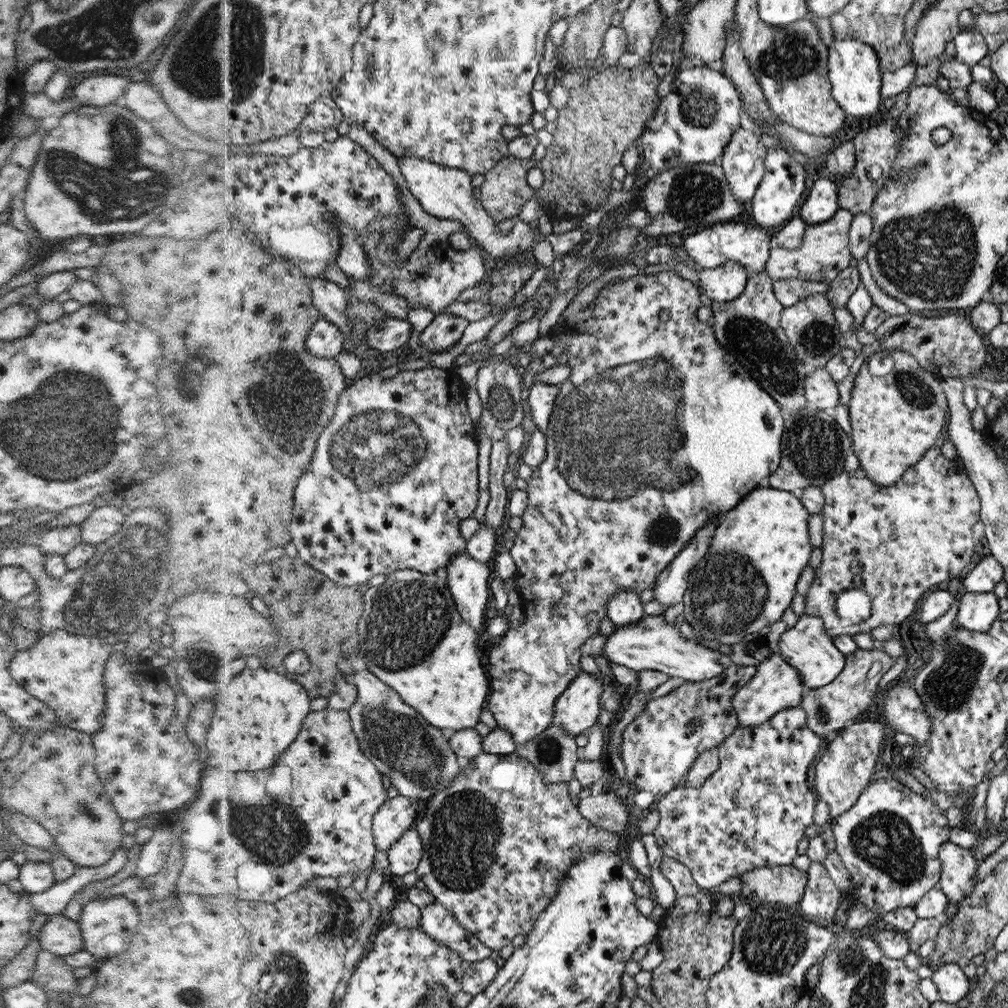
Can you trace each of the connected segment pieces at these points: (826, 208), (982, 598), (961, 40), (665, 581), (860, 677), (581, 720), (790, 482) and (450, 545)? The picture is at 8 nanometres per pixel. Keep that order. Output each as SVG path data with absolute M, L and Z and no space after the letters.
M823 173L816 176L808 192L808 200L804 200L804 206L800 208L800 218L806 226L826 223L835 217L838 207L837 184L827 176L827 173Z
M993 592L965 593L959 599L956 622L962 628L974 632L986 632L1001 614L998 607L999 598Z
M962 29L953 39L956 49L955 57L963 64L973 67L976 64L984 63L988 56L988 47L985 36L976 29Z
M710 521L705 524L705 527L696 531L687 546L676 555L670 566L665 568L657 578L657 586L653 590L653 600L661 602L665 606L665 610L683 600L691 571L711 548L711 540L719 526L719 521Z
M856 649L852 654L846 655L846 666L839 677L828 684L827 687L807 690L803 696L801 708L807 712L807 724L820 736L830 732L840 732L872 704L876 696L876 686L880 678L895 665L895 660L886 651L879 649Z
M584 673L556 700L555 724L575 738L596 724L602 708L604 682L592 673Z
M805 406L784 419L784 434L782 434L782 454L778 468L770 474L770 487L784 488L787 491L801 491L808 487L822 487L828 480L832 480L844 471L846 456L852 451L848 434L838 425L834 412L818 410L812 406Z
M428 367L426 369L405 370L395 377L386 379L382 374L364 377L345 390L342 402L331 425L328 425L317 440L311 467L300 478L295 490L295 517L291 531L303 552L304 560L328 575L342 586L353 588L368 584L374 576L387 576L398 570L414 569L425 575L434 575L436 570L446 570L454 554L466 553L468 541L464 538L460 524L468 520L478 504L478 438L475 426L468 413L466 402L466 384L460 378L456 368L444 369Z

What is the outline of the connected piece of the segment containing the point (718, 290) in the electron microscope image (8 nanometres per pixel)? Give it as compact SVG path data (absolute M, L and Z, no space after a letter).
M732 260L718 268L699 268L698 276L706 296L714 303L738 299L750 278L747 270Z

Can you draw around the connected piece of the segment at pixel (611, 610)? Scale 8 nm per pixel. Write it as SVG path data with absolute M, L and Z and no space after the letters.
M619 590L613 598L609 598L607 617L615 626L626 626L638 622L645 616L642 604L638 592Z

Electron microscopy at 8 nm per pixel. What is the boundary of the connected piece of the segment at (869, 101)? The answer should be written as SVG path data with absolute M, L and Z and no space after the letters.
M835 40L828 45L827 64L830 66L831 92L850 116L872 116L882 102L879 58L875 48L859 40Z

